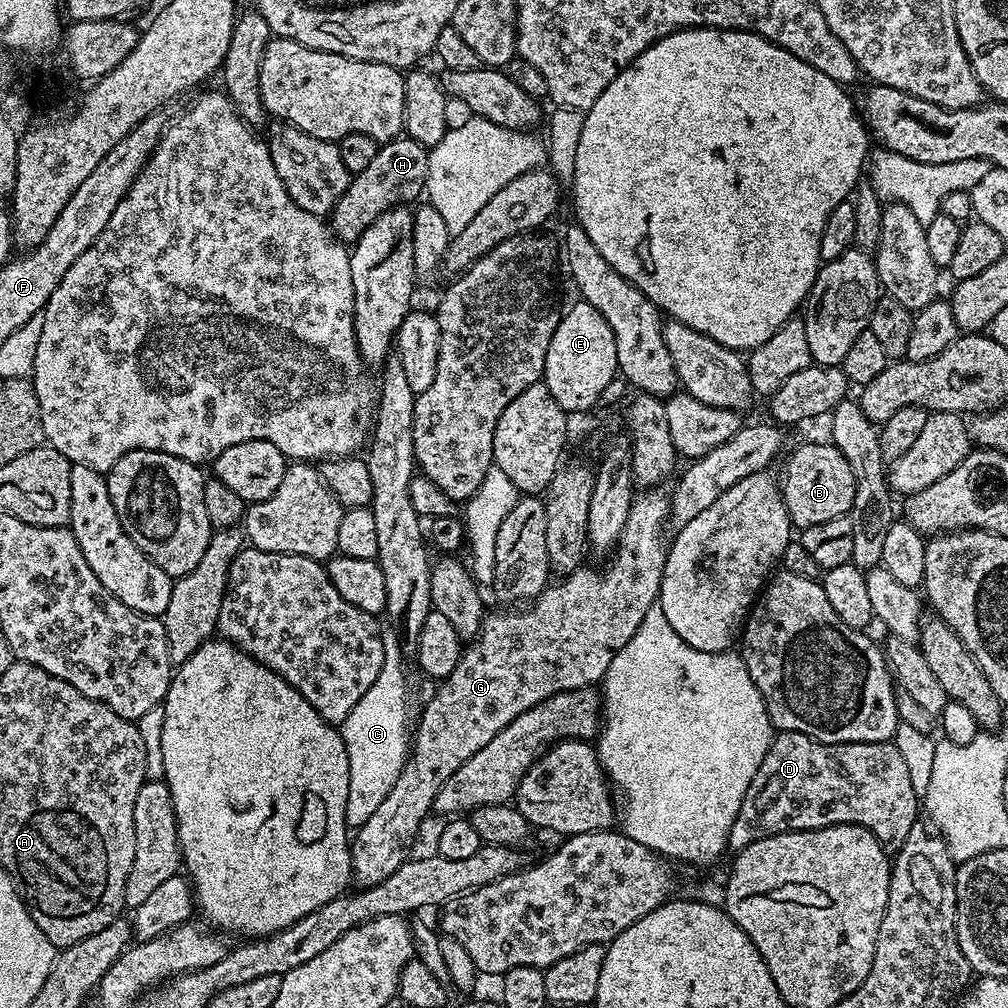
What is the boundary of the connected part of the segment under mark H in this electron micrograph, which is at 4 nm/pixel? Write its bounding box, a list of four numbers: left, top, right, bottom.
[330,134,429,244]

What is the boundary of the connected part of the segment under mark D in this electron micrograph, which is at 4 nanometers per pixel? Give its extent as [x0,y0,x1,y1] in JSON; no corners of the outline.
[728,731,918,854]

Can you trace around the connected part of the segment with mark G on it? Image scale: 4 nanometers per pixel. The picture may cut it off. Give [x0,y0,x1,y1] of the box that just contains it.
[350,490,670,889]

